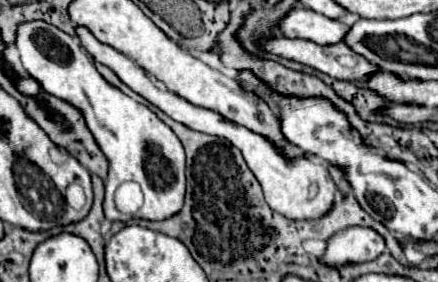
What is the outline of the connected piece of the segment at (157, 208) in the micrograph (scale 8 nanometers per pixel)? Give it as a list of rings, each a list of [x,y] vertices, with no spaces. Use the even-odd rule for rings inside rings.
[[[31,21],[19,25],[17,49],[23,69],[39,81],[41,89],[59,97],[81,111],[87,129],[109,161],[109,177],[105,183],[105,217],[109,221],[139,219],[167,219],[179,213],[185,197],[185,151],[173,129],[165,125],[147,105],[127,97],[113,87],[95,69],[93,59],[85,53],[79,41],[65,31],[45,21]],[[123,181],[137,181],[143,189],[145,201],[135,215],[121,215],[115,207],[115,191]]]

